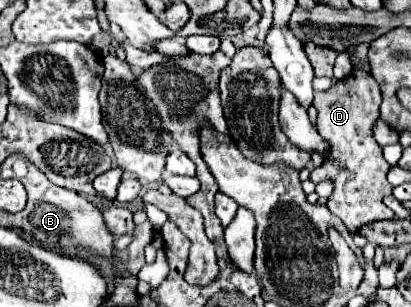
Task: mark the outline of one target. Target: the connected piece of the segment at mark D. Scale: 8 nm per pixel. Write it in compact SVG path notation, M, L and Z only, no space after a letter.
M355 68L349 76L335 80L325 92L315 92L313 106L317 108L317 132L329 144L329 156L321 166L313 168L309 180L319 184L323 180L333 182L333 194L327 200L329 212L343 220L349 232L357 232L359 226L391 220L393 212L383 204L385 196L391 196L393 186L387 182L389 164L383 158L381 146L373 138L373 126L379 120L381 90L367 70Z

